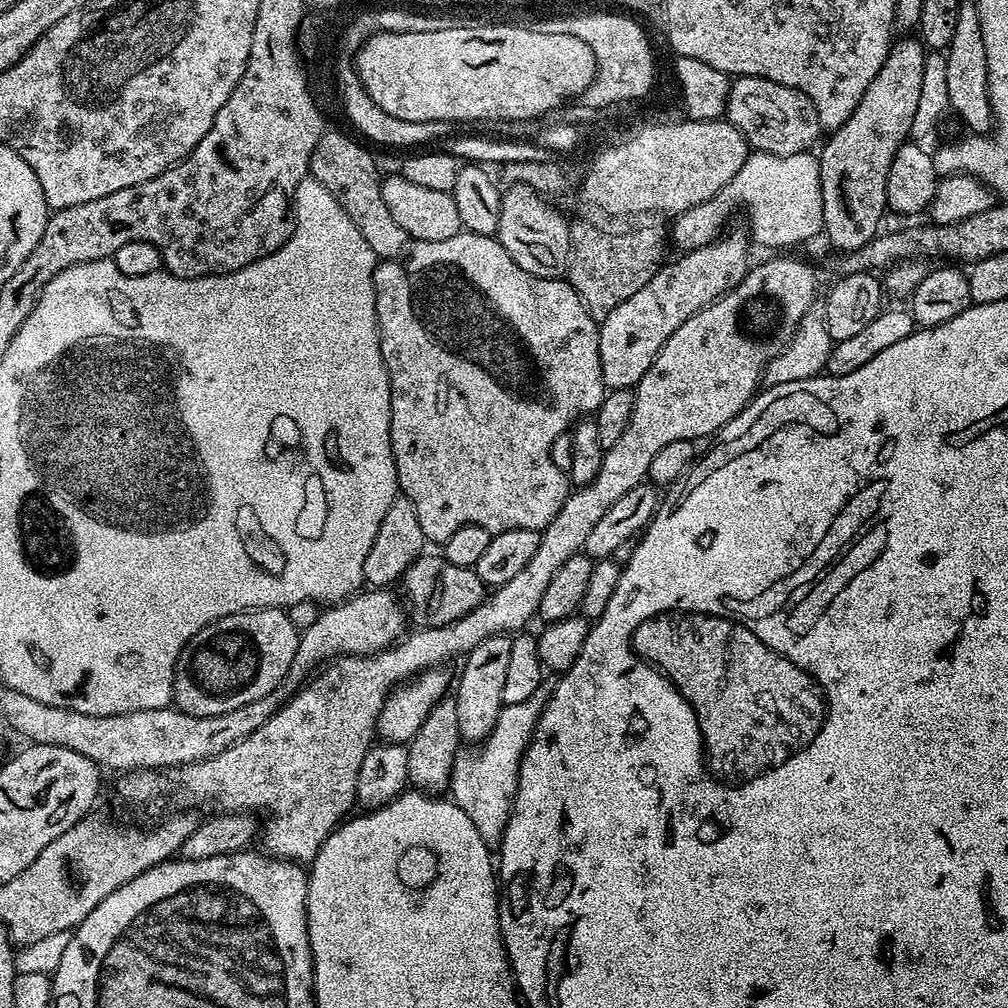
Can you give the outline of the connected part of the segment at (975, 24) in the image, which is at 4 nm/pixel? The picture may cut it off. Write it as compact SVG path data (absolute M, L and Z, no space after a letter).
M961 3L958 10L958 26L954 26L954 38L950 38L946 49L948 61L944 64L944 88L948 91L948 100L954 111L960 115L960 120L972 134L988 134L993 131L992 107L988 97L988 67L986 66L986 42L982 42L982 26L978 18L975 3Z

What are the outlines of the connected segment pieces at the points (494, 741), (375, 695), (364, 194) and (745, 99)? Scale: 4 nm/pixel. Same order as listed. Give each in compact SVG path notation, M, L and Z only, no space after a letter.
M541 686L522 702L506 704L498 714L494 730L479 745L480 756L460 750L454 758L450 796L463 810L466 818L474 822L474 830L482 834L482 842L490 846L499 845L512 813L512 803L516 797L520 760L532 740L538 718L546 706L550 692Z
M776 254L773 260L764 260L757 268L756 265L749 267L738 286L686 318L686 322L682 322L682 326L678 326L678 330L666 338L662 350L658 350L658 358L654 358L650 370L646 370L646 374L642 374L636 383L630 426L626 426L614 446L604 449L602 466L598 466L598 474L592 483L569 491L566 502L562 502L562 510L558 510L555 518L540 532L534 558L526 562L526 567L515 578L510 578L510 582L495 589L483 604L470 610L470 614L446 626L416 628L397 640L391 648L384 648L372 656L337 656L323 665L303 687L293 692L272 717L258 726L258 730L242 738L242 742L222 750L222 754L214 758L206 758L197 764L185 764L179 769L181 790L192 800L221 804L224 812L265 812L268 821L265 819L262 824L263 847L282 860L312 861L324 839L353 811L358 770L362 766L362 758L373 747L376 719L380 717L388 693L401 682L411 680L417 672L441 665L442 660L450 656L460 658L472 652L474 646L486 638L519 633L523 629L520 627L530 623L532 616L534 620L539 613L542 594L546 594L546 586L550 586L554 574L558 574L558 569L583 549L587 536L593 532L606 510L610 510L610 506L614 506L622 494L627 494L634 490L634 486L648 480L654 454L658 454L658 450L669 442L700 442L703 436L715 437L756 395L762 384L764 368L788 347L802 318L813 307L812 299L816 296L815 270L806 261L792 255L796 254Z
M325 131L314 146L312 157L308 159L308 171L315 180L322 182L322 186L326 186L326 190L330 190L330 194L334 194L338 206L350 214L350 222L358 226L358 234L366 238L366 246L374 250L377 258L397 259L409 247L410 237L406 230L394 222L386 202L382 202L382 172L376 169L375 158L358 141L340 132Z
M738 76L732 80L732 89L728 91L726 119L744 136L749 149L766 154L785 156L806 152L822 136L818 110L810 98L806 98L806 94L757 76Z

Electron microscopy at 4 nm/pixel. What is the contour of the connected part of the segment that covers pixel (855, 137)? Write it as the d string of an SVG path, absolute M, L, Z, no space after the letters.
M897 39L888 49L886 62L882 62L882 70L874 74L874 82L866 86L866 94L862 94L862 102L846 118L843 126L835 129L828 141L823 141L824 149L818 152L820 161L820 177L822 178L822 210L824 211L823 235L841 253L852 252L861 248L866 242L879 233L880 220L887 211L886 183L889 178L890 165L898 149L908 139L914 120L914 114L922 110L920 104L924 100L924 55L926 49L919 39Z

